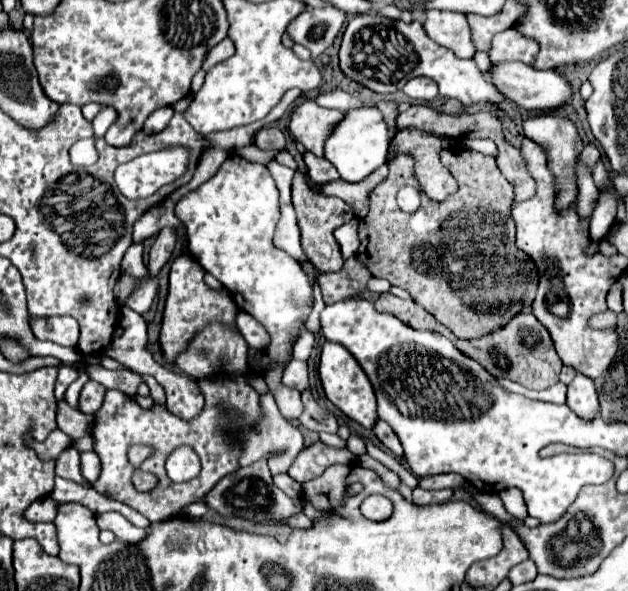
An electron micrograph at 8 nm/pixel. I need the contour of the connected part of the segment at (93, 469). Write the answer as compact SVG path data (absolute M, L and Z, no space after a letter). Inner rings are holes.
M83 452L81 454L81 471L83 476L91 483L99 478L101 472L101 462L95 452Z

